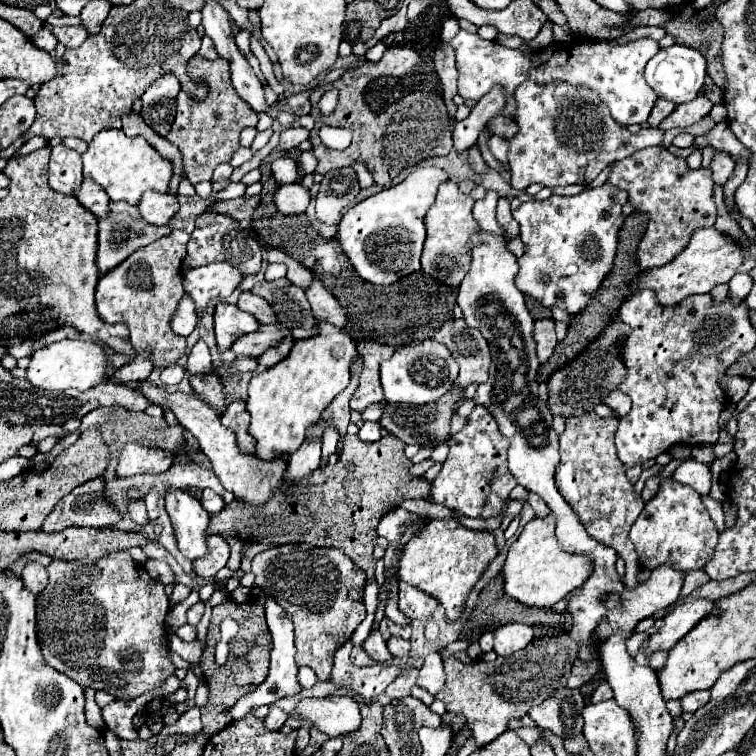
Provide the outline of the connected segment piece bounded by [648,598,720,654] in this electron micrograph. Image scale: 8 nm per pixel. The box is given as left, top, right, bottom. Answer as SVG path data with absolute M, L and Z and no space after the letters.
M696 598L692 602L680 604L674 610L670 610L670 614L664 616L664 622L660 626L660 630L656 630L650 638L648 638L648 654L656 652L656 650L670 650L680 638L684 638L702 618L706 616L718 616L718 604L706 598Z

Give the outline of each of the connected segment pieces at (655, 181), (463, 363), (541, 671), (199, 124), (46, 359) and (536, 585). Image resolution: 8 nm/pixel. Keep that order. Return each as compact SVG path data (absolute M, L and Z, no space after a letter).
M662 146L644 148L620 162L614 162L608 182L626 190L630 204L650 216L648 230L638 248L638 264L644 270L672 262L672 258L676 258L676 254L680 254L680 250L690 242L694 230L714 226L716 222L712 172L708 168L688 168L684 158L674 156Z
M450 318L444 322L434 334L432 340L442 342L450 354L456 358L460 366L460 374L456 378L458 386L470 386L474 382L488 380L490 368L490 348L486 338L476 330L468 328L464 318Z
M564 632L560 636L542 636L534 638L530 646L508 658L498 656L494 662L478 660L472 664L462 664L452 654L446 654L444 650L440 652L446 682L436 698L446 704L448 712L462 714L478 746L486 746L508 730L512 718L522 718L532 706L538 706L556 690L566 688L568 674L576 660L576 642Z
M196 54L188 60L188 76L194 82L204 82L208 86L208 98L204 98L204 102L196 102L190 94L184 94L184 90L180 90L176 98L176 120L166 138L182 152L188 180L192 184L198 184L204 180L212 180L214 168L222 162L232 160L232 154L240 148L240 132L248 126L256 126L258 114L236 94L230 80L228 60L206 60Z
M62 340L54 342L32 354L32 362L26 370L26 380L42 390L88 390L108 380L108 348L96 340Z
M552 512L546 518L530 520L520 538L510 546L506 564L502 568L506 594L526 606L550 608L568 592L578 588L580 582L586 582L592 574L592 558L586 554L564 552L558 538L554 536L554 526L556 520L552 518Z

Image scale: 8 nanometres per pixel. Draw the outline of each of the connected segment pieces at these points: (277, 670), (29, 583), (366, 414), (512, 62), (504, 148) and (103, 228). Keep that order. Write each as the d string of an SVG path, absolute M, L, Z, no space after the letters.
M268 598L268 602L266 602L266 622L268 622L268 628L270 628L270 634L272 634L272 652L270 652L270 670L268 670L268 676L266 676L266 680L254 692L242 696L232 706L232 710L230 710L232 720L240 720L240 718L250 714L258 706L264 706L264 704L270 706L276 700L286 698L286 696L296 696L302 690L302 686L300 686L300 682L296 678L298 666L294 662L294 654L296 654L296 648L294 648L294 626L288 620L288 616L284 614L284 610L272 598Z
M26 564L24 572L22 572L22 580L24 580L24 586L32 594L40 594L44 590L44 586L48 584L46 568L40 566L40 564Z
M381 401L368 406L368 408L364 410L364 412L361 412L362 420L377 422L383 415L383 410L385 405L386 405L386 402Z
M460 30L458 36L450 42L456 50L456 68L460 72L458 78L458 94L466 100L480 100L488 94L496 84L504 86L508 92L508 104L502 116L514 116L514 90L528 78L534 78L540 84L562 80L568 84L584 84L592 88L602 102L610 108L612 118L618 124L644 124L652 112L652 106L658 94L644 80L644 66L654 56L658 42L650 38L634 40L630 44L614 46L608 40L586 40L586 42L566 42L566 44L550 44L532 56L524 56L520 50L512 50L500 46L498 42L488 42L478 34L470 34Z
M492 136L488 140L488 148L492 152L493 156L501 163L505 163L508 160L508 142L500 136Z
M110 202L108 216L98 220L98 258L96 258L96 266L100 268L100 274L106 274L108 270L112 270L120 262L124 262L136 250L152 244L154 240L158 240L162 236L168 236L170 232L172 232L170 226L152 226L152 224L144 222L144 218L140 218L138 206L132 206L128 202Z

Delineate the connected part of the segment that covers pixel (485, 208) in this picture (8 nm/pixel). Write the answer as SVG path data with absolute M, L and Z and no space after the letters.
M488 190L484 200L478 200L474 206L474 218L478 226L494 236L504 236L504 228L496 222L496 202L498 202L498 192Z

